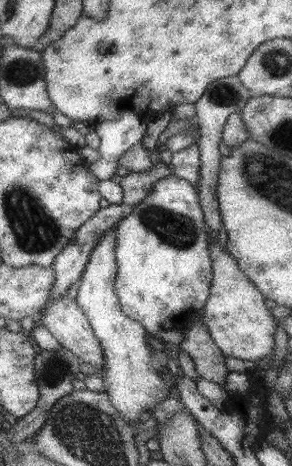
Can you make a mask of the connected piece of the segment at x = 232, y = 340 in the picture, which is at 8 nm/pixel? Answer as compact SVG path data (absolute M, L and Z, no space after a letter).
M207 228L207 233L215 274L211 298L207 300L207 306L202 310L203 323L207 326L208 333L226 357L257 361L272 355L276 321L264 303L262 292L254 287L236 260L227 251L222 250L218 240L212 240L210 228Z

